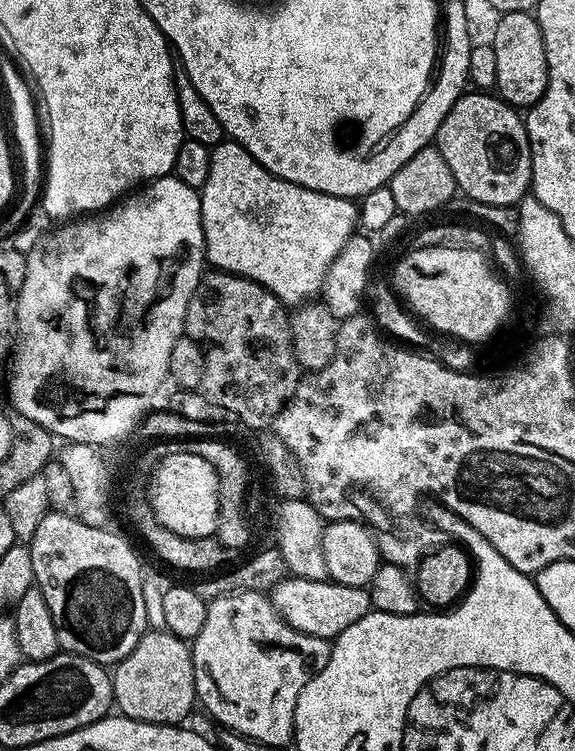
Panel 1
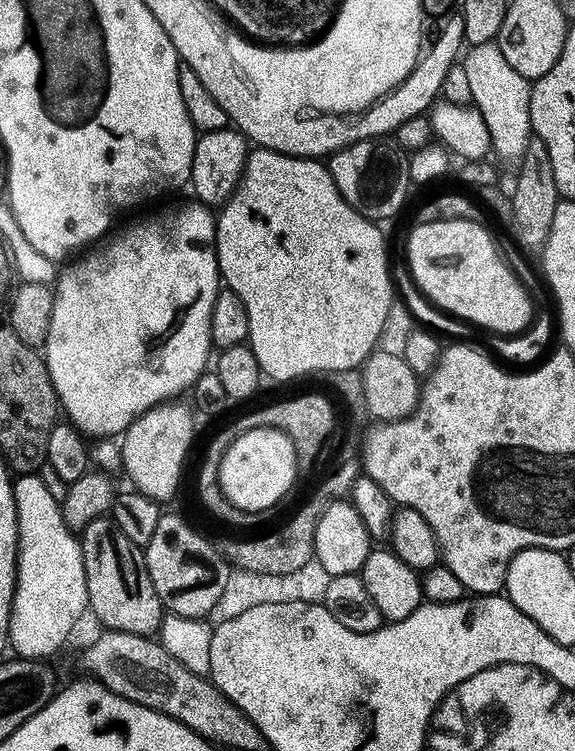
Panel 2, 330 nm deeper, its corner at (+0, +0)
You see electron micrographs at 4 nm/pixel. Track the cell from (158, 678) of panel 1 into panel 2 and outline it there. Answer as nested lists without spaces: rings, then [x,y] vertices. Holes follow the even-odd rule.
[[[110,518],[92,520],[79,533],[82,562],[85,563],[88,607],[104,623],[105,629],[113,628],[130,634],[151,637],[159,629],[166,609],[160,603],[150,582],[141,545],[130,542]]]

